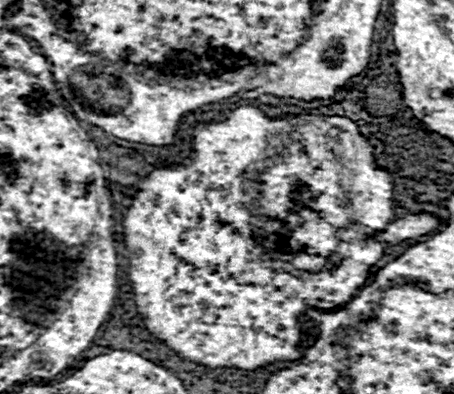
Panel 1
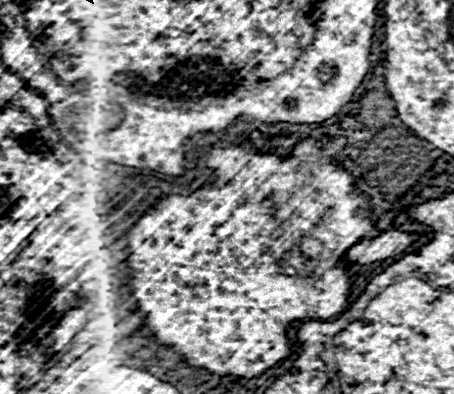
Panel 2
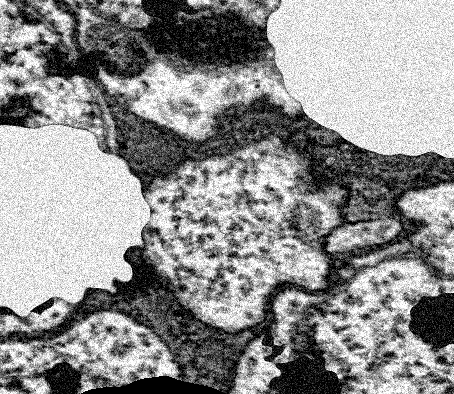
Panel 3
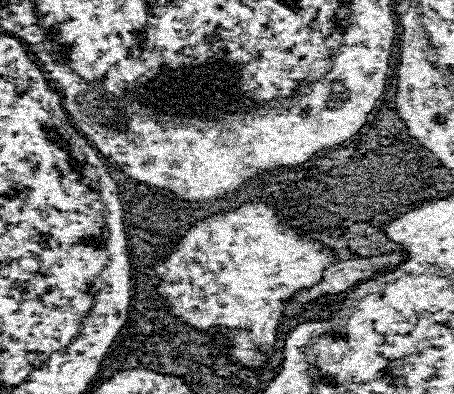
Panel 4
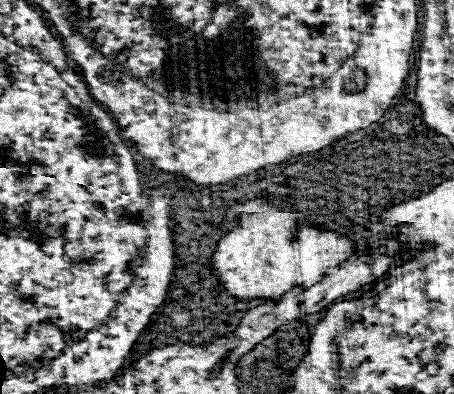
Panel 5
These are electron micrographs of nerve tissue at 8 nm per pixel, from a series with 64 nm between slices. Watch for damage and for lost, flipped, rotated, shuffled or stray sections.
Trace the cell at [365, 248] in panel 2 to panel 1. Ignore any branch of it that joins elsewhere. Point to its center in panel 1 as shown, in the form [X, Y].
[412, 226]

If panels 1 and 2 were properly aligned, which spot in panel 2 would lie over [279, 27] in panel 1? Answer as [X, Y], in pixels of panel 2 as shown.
[274, 40]

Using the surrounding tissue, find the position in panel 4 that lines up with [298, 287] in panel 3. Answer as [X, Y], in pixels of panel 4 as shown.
[316, 324]

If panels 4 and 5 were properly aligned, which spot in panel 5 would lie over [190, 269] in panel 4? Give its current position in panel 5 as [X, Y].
[232, 249]

